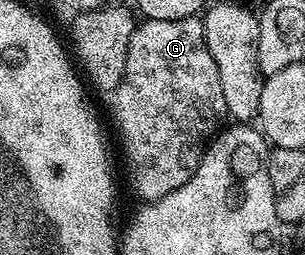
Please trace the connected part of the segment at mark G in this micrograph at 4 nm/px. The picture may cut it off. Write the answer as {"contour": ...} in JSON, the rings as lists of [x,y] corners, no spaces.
{"contour":[[[198,16],[140,20],[129,39],[123,82],[113,97],[115,125],[127,152],[136,195],[150,203],[189,183],[205,146],[220,132],[227,117],[221,75],[209,55],[202,20]]]}

